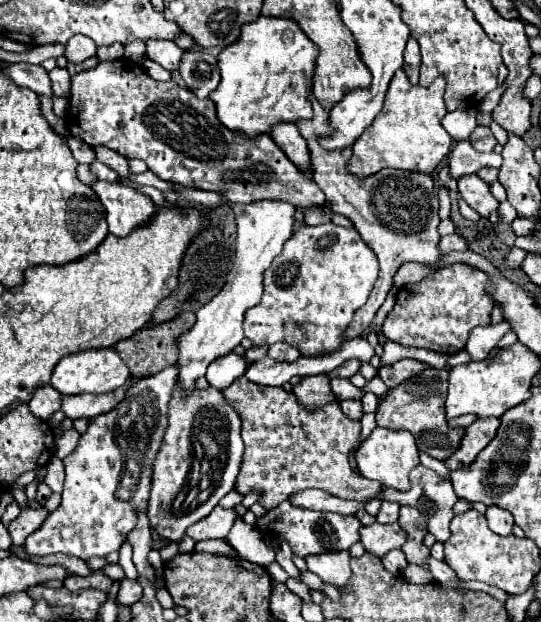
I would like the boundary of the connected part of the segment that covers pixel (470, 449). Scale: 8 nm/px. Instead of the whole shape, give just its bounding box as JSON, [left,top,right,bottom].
[443,418,499,470]

